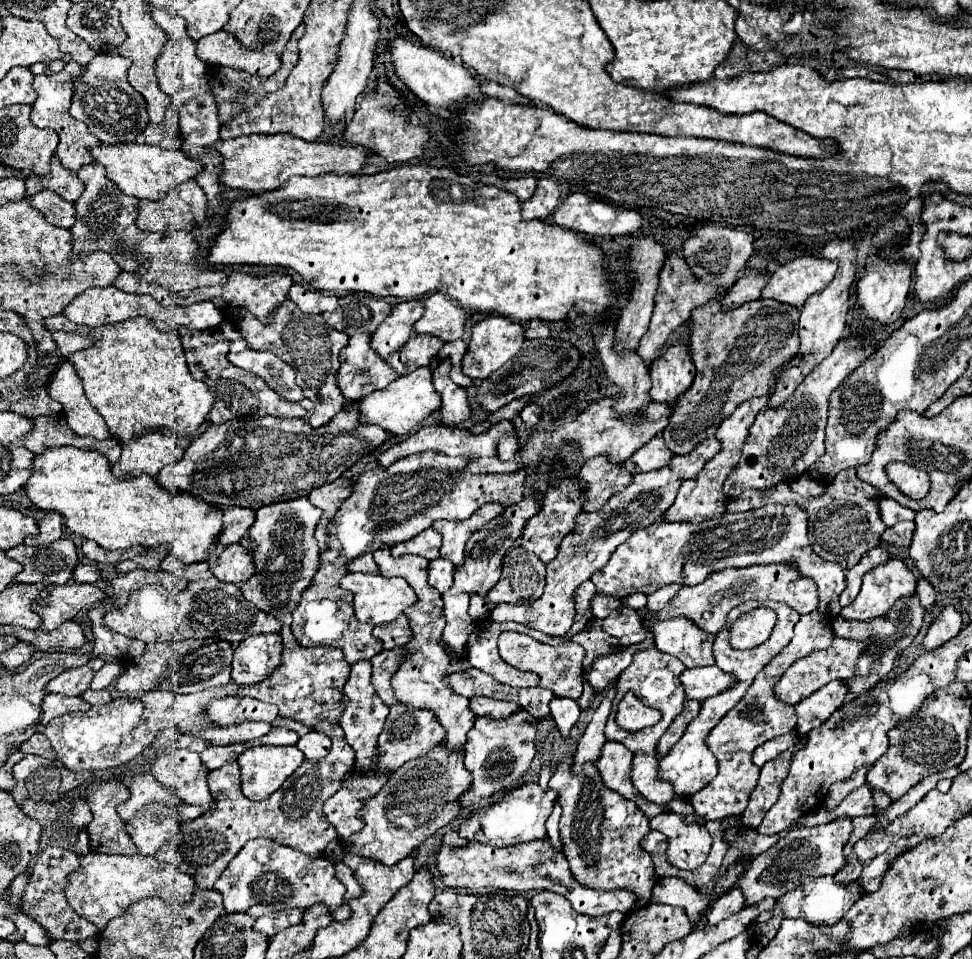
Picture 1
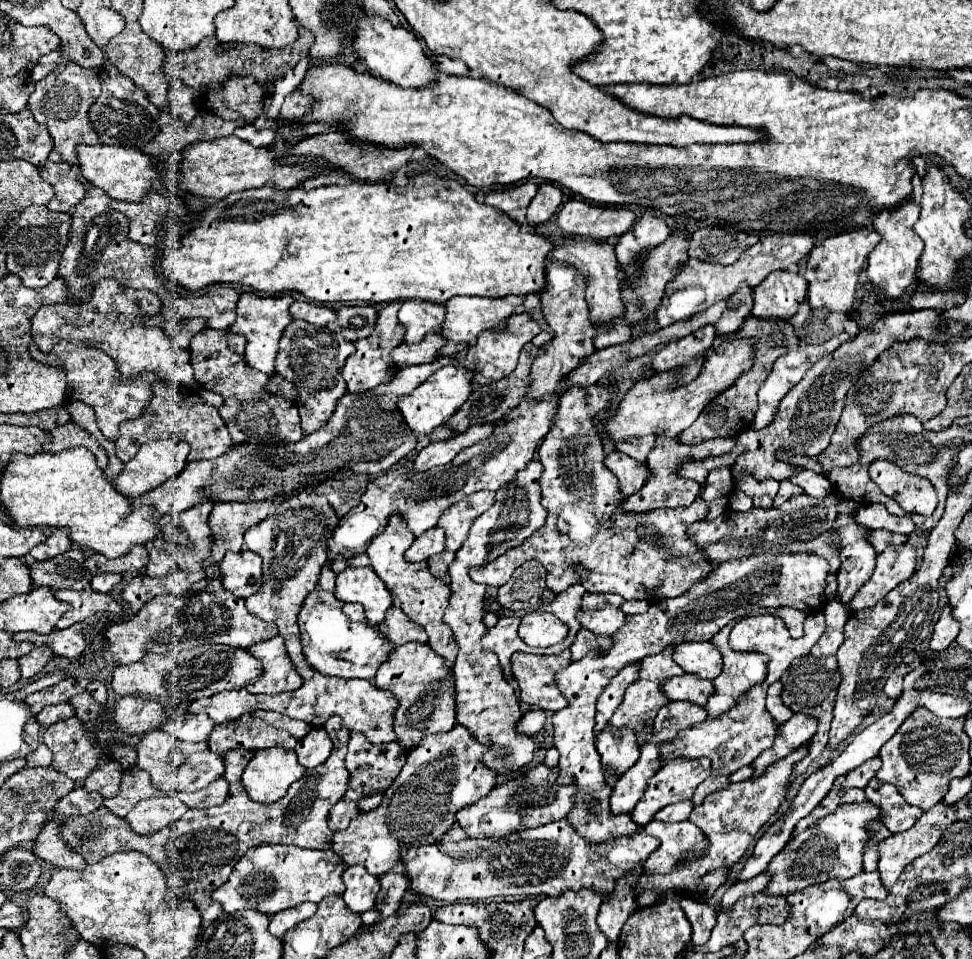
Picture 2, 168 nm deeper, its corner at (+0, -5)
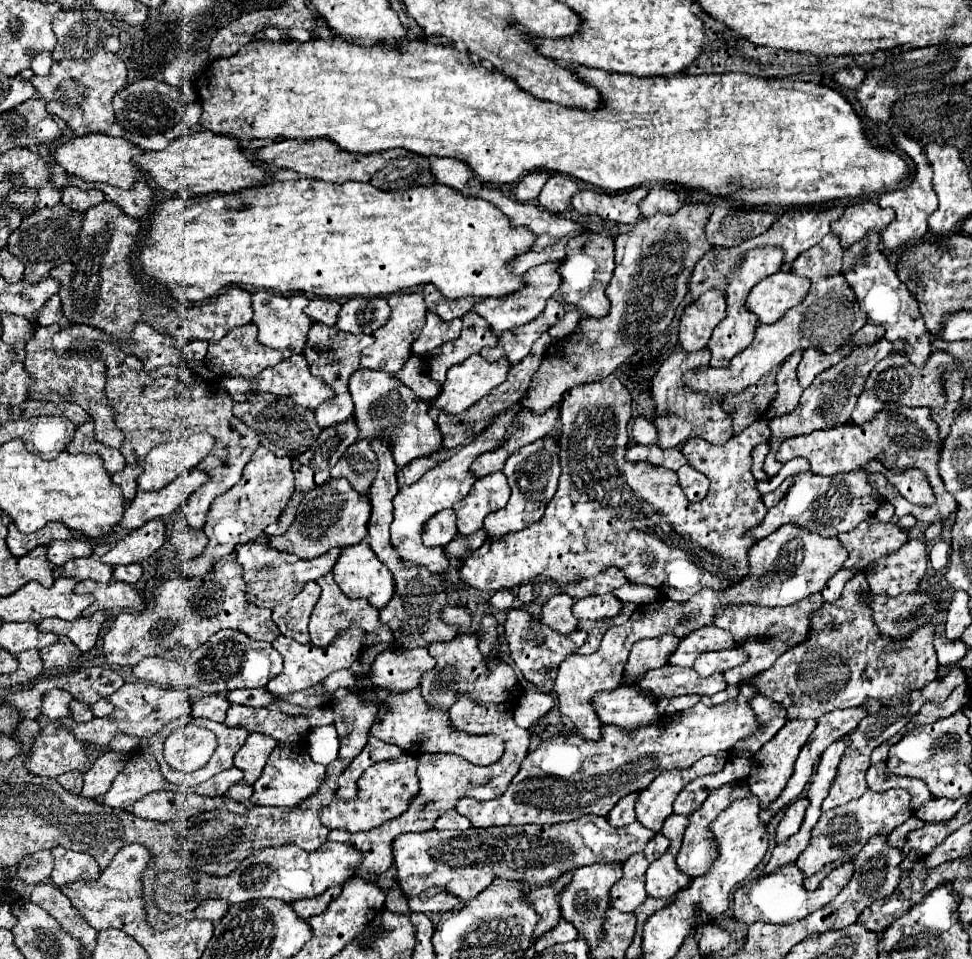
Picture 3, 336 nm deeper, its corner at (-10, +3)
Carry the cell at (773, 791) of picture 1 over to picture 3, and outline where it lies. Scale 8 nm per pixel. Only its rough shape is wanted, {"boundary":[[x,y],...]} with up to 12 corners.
{"boundary":[[859,571],[809,639],[749,681],[789,719],[937,677],[933,625],[877,637]]}

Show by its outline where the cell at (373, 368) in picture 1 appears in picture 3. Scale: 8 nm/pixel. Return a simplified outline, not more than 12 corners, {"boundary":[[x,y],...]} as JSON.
{"boundary":[[421,293],[389,297],[391,315],[361,369],[397,373],[425,325]]}

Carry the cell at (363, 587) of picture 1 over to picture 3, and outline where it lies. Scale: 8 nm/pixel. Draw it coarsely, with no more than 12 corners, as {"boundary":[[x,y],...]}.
{"boundary":[[367,541],[343,547],[333,577],[347,597],[383,609],[393,575]]}

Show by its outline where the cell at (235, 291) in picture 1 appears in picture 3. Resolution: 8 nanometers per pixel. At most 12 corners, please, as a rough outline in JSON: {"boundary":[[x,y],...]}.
{"boundary":[[253,293],[259,341],[289,359],[305,347],[305,295]]}

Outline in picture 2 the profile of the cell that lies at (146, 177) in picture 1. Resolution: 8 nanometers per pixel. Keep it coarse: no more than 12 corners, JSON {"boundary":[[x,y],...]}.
{"boundary":[[77,145],[81,175],[111,199],[141,201],[161,179],[135,147]]}

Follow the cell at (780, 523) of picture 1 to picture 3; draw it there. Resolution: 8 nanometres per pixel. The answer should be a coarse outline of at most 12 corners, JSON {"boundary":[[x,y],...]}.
{"boundary":[[865,469],[807,471],[747,535],[791,523],[837,537],[873,517],[881,497]]}

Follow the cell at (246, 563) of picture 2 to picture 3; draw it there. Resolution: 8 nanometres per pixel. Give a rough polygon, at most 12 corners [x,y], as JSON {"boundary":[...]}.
{"boundary":[[237,545],[249,601],[273,609],[333,569],[341,547],[301,561]]}

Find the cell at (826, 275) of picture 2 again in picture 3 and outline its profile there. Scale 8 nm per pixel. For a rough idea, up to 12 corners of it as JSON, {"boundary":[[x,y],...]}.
{"boundary":[[877,203],[849,207],[831,233],[843,249],[871,231],[883,233],[895,217]]}

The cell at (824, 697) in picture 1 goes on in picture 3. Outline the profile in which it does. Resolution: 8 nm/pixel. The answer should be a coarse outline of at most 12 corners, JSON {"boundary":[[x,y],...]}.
{"boundary":[[789,719],[753,755],[751,793],[775,801],[815,719]]}

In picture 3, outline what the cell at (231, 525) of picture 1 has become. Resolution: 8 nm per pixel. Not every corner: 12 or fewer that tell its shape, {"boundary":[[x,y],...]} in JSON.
{"boundary":[[259,447],[207,513],[205,551],[169,577],[207,575],[259,539],[293,493],[291,459]]}

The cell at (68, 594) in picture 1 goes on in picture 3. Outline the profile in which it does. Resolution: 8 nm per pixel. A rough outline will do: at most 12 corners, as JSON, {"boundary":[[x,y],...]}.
{"boundary":[[79,581],[75,593],[95,601],[81,613],[125,607],[143,611],[133,585],[119,581]]}

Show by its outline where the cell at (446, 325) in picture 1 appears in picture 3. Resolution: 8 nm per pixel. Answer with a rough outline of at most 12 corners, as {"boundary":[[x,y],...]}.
{"boundary":[[557,261],[523,275],[505,297],[473,305],[493,335],[533,321],[561,279]]}

